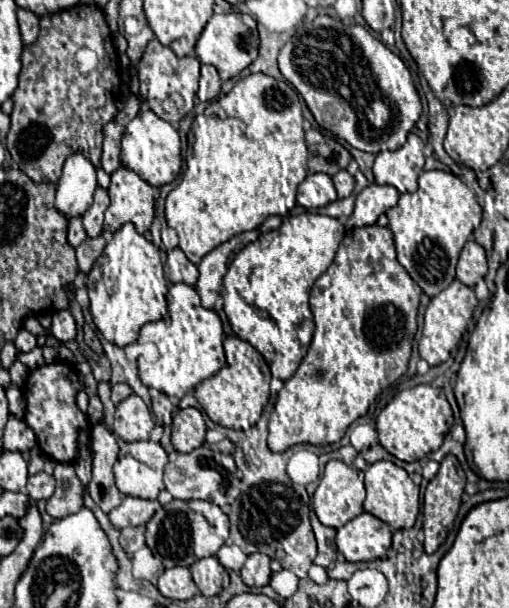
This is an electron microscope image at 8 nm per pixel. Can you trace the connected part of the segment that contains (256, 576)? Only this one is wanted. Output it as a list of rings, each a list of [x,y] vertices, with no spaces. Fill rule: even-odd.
[[[264,553],[248,555],[248,561],[242,567],[242,581],[248,587],[262,587],[270,581],[270,557]]]

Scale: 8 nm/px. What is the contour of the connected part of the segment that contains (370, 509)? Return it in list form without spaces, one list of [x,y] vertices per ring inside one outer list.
[[[376,461],[366,469],[366,501],[364,511],[376,515],[380,521],[388,523],[394,529],[410,529],[418,517],[420,501],[418,501],[418,485],[410,479],[410,475],[394,465],[392,461]]]

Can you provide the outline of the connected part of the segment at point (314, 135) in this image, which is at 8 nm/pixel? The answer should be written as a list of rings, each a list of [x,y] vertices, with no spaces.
[[[318,129],[306,131],[306,145],[308,145],[308,169],[312,173],[336,175],[338,171],[346,169],[352,159],[346,147],[342,147],[334,137],[320,133]]]

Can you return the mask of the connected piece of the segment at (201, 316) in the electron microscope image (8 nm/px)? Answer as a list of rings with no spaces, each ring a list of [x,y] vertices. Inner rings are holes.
[[[176,283],[170,287],[168,295],[168,313],[154,323],[146,323],[140,329],[138,343],[154,343],[146,347],[142,356],[155,358],[154,363],[138,357],[138,375],[146,387],[154,387],[168,397],[184,397],[200,381],[212,377],[226,363],[222,349],[222,321],[216,311],[204,309],[194,287],[186,283]]]

